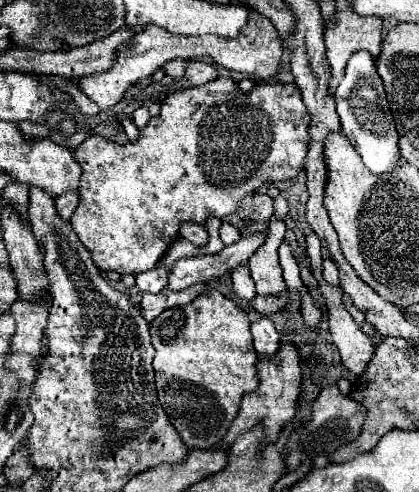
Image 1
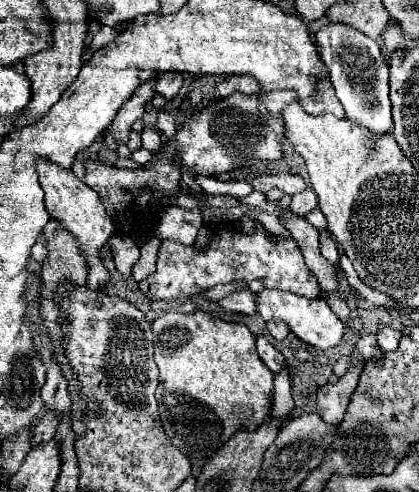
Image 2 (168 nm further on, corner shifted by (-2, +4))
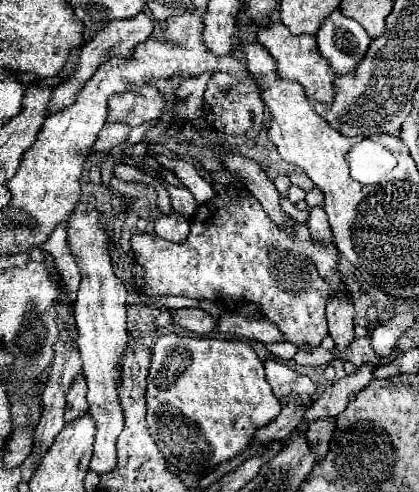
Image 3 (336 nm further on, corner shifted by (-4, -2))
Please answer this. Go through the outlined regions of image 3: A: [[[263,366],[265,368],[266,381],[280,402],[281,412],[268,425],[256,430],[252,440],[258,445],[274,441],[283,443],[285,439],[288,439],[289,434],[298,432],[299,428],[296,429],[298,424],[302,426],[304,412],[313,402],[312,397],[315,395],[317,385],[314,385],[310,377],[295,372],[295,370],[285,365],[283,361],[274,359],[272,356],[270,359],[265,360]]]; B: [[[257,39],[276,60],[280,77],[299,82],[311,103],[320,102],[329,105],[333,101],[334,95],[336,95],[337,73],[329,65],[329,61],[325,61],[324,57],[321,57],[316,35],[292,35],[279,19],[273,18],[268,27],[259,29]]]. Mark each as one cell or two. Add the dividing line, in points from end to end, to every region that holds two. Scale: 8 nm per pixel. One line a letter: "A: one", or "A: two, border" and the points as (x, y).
A: one
B: one

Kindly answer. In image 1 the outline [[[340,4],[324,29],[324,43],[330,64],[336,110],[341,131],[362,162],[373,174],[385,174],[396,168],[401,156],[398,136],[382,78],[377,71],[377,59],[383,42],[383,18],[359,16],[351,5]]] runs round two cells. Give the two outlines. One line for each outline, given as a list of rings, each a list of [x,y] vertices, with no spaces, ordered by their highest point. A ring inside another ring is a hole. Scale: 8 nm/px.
[[[343,3],[340,4],[330,22],[326,24],[324,29],[324,43],[326,46],[327,59],[330,64],[332,81],[331,81],[331,92],[335,93],[338,83],[341,82],[344,77],[345,65],[348,62],[352,53],[358,52],[359,50],[366,50],[371,52],[375,59],[378,59],[381,53],[381,45],[383,42],[382,28],[383,18],[376,16],[359,16],[351,5]]]
[[[359,50],[352,53],[345,65],[344,77],[336,87],[334,99],[340,117],[341,131],[347,136],[367,168],[378,175],[396,168],[401,159],[397,130],[390,113],[382,78],[377,71],[377,59],[371,52]]]

